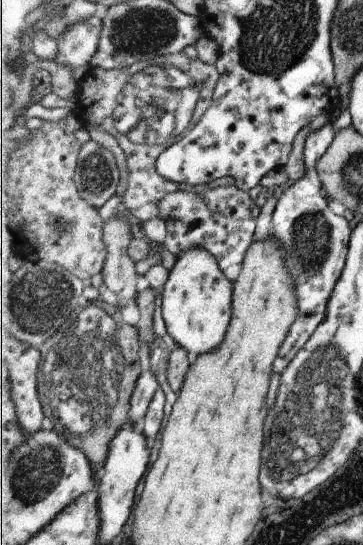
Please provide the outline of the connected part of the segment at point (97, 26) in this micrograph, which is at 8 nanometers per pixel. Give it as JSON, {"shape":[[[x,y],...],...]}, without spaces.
{"shape":[[[91,16],[82,22],[71,24],[58,39],[55,61],[70,67],[81,83],[89,71],[91,58],[97,53],[103,29],[103,19]]]}

